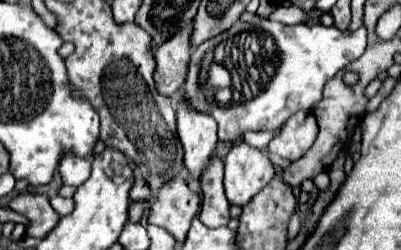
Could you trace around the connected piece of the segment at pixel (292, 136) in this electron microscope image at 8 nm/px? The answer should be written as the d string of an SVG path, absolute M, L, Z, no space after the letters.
M311 111L295 113L289 117L285 125L281 125L279 133L267 145L267 151L291 161L297 161L305 155L305 151L313 145L317 137L317 119Z

